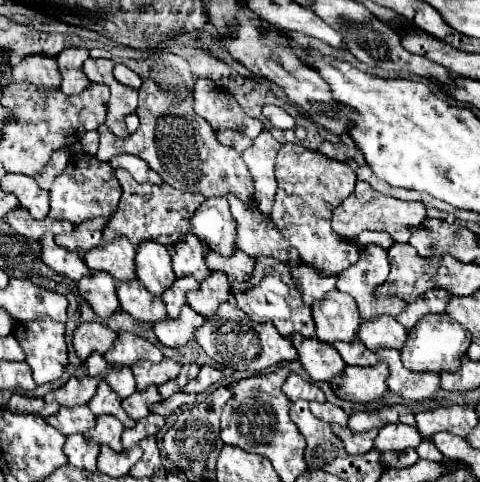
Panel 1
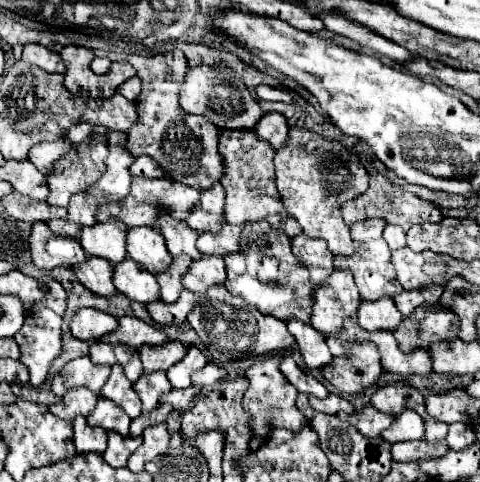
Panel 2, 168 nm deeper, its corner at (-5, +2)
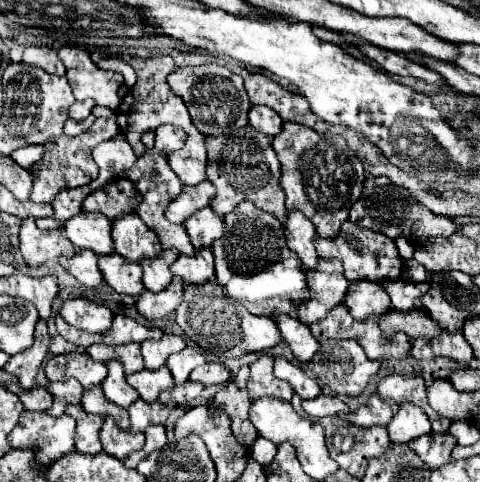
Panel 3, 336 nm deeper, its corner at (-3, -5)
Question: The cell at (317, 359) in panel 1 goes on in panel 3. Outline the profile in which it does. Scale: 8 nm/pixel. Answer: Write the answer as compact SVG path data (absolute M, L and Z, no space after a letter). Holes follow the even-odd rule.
M277 315L275 323L283 335L283 341L291 347L295 359L299 363L309 363L315 357L315 351L319 351L319 343L311 335L309 327L291 315Z

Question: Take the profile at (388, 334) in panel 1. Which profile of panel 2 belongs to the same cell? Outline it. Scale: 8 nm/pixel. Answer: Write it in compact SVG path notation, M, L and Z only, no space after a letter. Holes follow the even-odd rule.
M381 298L375 302L361 302L357 310L357 322L361 328L375 332L375 330L395 330L401 324L403 316L397 310L393 298Z

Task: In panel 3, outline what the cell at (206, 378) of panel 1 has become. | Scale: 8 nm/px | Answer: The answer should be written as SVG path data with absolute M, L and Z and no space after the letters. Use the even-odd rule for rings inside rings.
M205 363L203 367L197 367L195 371L191 371L191 375L189 375L189 381L201 383L205 387L207 385L221 385L229 379L231 379L231 373L221 363Z

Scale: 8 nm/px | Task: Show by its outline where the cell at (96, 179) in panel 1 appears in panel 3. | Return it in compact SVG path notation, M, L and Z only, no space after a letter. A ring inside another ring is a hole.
M113 115L109 119L97 119L93 123L93 127L89 131L85 131L83 135L79 135L79 137L71 139L71 137L61 135L59 139L55 139L51 143L45 143L45 147L49 149L47 155L45 155L45 159L39 161L39 163L35 163L35 169L31 169L31 173L33 173L31 201L35 201L35 203L49 203L51 205L61 191L91 183L91 179L95 177L95 171L97 171L91 151L95 149L95 145L99 145L105 139L115 137L117 133L119 133L119 125L117 125L117 119ZM79 165L89 165L89 167L79 167Z

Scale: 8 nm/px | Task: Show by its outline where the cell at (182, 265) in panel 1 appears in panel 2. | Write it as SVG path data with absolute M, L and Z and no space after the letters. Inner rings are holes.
M161 216L159 230L167 240L167 248L169 248L171 256L189 254L191 258L201 258L201 252L195 248L195 240L197 240L199 232L191 230L185 222L173 220L173 216Z

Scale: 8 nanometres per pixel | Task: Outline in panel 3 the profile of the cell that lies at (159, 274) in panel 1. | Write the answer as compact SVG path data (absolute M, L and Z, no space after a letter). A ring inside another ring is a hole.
M125 215L123 219L113 221L113 239L115 253L133 263L155 259L163 251L155 231L151 231L137 215Z

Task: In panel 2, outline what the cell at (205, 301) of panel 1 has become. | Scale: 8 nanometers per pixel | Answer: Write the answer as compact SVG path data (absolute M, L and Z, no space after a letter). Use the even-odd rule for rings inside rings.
M203 256L201 260L191 260L181 284L197 296L203 296L209 286L225 282L225 262L221 256Z

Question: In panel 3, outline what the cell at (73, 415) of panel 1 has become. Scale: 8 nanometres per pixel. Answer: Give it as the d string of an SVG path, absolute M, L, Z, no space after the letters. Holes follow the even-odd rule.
M69 379L63 383L49 383L47 389L53 395L53 405L51 409L47 409L47 415L51 417L61 417L67 405L77 405L81 403L81 397L83 397L83 387L79 387L75 379Z

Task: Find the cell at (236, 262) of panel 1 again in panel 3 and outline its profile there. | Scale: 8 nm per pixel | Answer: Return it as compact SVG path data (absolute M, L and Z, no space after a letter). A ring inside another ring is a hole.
M205 207L195 215L191 215L191 219L187 219L185 229L191 237L193 247L203 249L203 247L211 247L213 241L221 239L227 231L227 225L219 215L215 215L215 211L211 211L211 207Z

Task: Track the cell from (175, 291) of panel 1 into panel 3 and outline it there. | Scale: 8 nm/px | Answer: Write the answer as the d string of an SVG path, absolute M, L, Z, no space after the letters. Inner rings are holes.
M163 251L159 257L155 259L145 259L143 267L143 283L149 291L159 293L167 287L167 283L171 283L173 275L171 275L171 263L179 257L177 251Z

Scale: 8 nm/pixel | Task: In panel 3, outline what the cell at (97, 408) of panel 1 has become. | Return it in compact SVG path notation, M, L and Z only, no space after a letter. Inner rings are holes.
M111 361L107 363L107 367L109 367L109 375L101 383L105 397L123 409L129 409L139 399L139 395L135 395L135 389L125 381L123 365L119 361Z

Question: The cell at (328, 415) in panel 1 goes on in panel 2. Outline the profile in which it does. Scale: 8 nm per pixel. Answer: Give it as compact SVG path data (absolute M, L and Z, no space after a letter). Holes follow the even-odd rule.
M329 394L327 398L317 398L317 396L309 396L309 404L313 410L323 412L323 414L339 414L339 412L347 412L351 414L355 408L351 406L351 402L347 402L341 396Z

